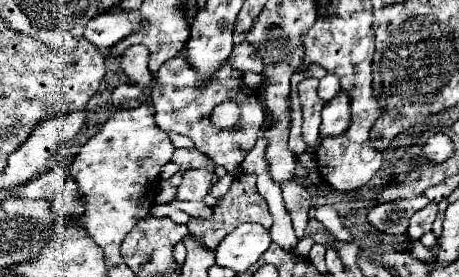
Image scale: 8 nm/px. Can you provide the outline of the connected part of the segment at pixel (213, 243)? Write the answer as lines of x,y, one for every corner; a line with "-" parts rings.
240,172
240,174
234,178
234,182
232,182
230,190
226,192
226,196
222,196
212,210
214,210
214,218
212,218
212,220
202,220
202,222
198,222
198,232
192,232
192,234
202,242
202,246
206,246
208,250
216,250
218,244
222,242
222,238
224,238
226,234
230,234
234,228
238,228
240,224
244,224
244,222
258,222
258,224
262,224
264,228
270,228
270,226
272,226
272,216
270,216
270,212
268,212
268,204
266,204
266,200
258,194
256,176
254,176
254,174
244,174
244,172

